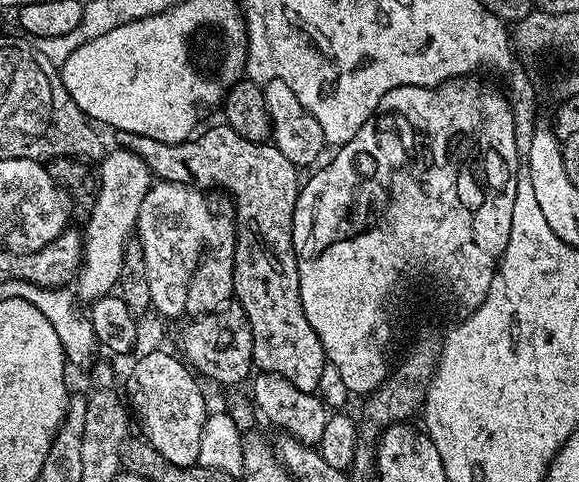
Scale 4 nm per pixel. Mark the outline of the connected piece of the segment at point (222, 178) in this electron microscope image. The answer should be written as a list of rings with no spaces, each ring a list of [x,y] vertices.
[[[218,124],[219,126],[211,126],[203,135],[192,137],[185,142],[162,142],[161,140],[153,140],[153,136],[141,136],[140,134],[124,134],[118,135],[120,147],[128,150],[134,150],[144,162],[147,167],[151,169],[152,175],[161,182],[186,182],[196,188],[208,188],[207,186],[220,186],[223,190],[231,190],[231,198],[235,201],[235,212],[237,214],[237,246],[235,254],[233,253],[234,266],[234,299],[236,303],[246,313],[246,318],[249,320],[250,330],[253,332],[254,340],[254,367],[266,374],[273,374],[284,376],[285,380],[289,380],[291,384],[300,388],[301,391],[309,391],[316,393],[319,388],[321,380],[321,372],[327,365],[326,354],[324,346],[321,344],[320,337],[317,336],[309,324],[309,320],[305,318],[304,308],[301,305],[300,294],[300,276],[299,265],[296,260],[296,252],[293,248],[292,242],[292,228],[293,228],[293,212],[295,205],[299,199],[299,191],[301,189],[300,171],[289,160],[285,160],[285,156],[281,156],[281,152],[273,144],[267,142],[254,142],[253,140],[245,140],[245,136],[237,136],[237,132],[233,132],[233,128],[229,128],[226,124]]]

